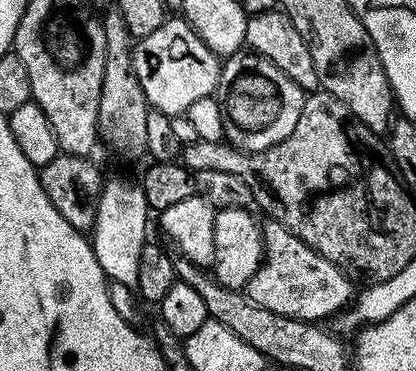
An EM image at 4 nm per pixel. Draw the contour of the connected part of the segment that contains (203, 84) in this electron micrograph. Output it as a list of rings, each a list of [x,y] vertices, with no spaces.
[[[183,17],[166,18],[155,33],[132,44],[133,73],[142,86],[148,106],[170,117],[184,115],[199,97],[210,97],[217,90],[222,60],[191,29]]]

